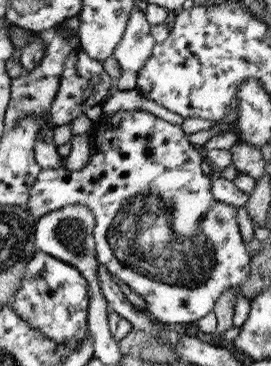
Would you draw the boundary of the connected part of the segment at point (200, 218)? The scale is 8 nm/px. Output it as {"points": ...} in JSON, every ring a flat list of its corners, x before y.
{"points":[[116,110,112,115,102,114,96,127,92,127,87,131,89,158,87,164,81,170,66,170,64,167,57,169,43,169,36,176,32,188,29,188,28,199,24,208,35,219,61,208,69,204,84,204,94,216,94,227,92,235,94,238,94,250,96,251,96,260,105,265,105,268,118,278,125,286,128,286,137,296,140,296,145,302,147,315,157,324,175,330,180,325,187,325,199,320,201,316,205,316,207,312,211,312,215,301,224,291,237,288,238,284,249,272,249,261,251,252,243,241,242,234,236,221,237,209,230,204,216,201,210,191,212,178,203,176,201,172,201,155,195,149,183,133,181,127,171,124,166,120,153,116,150,112,142,110]]}

